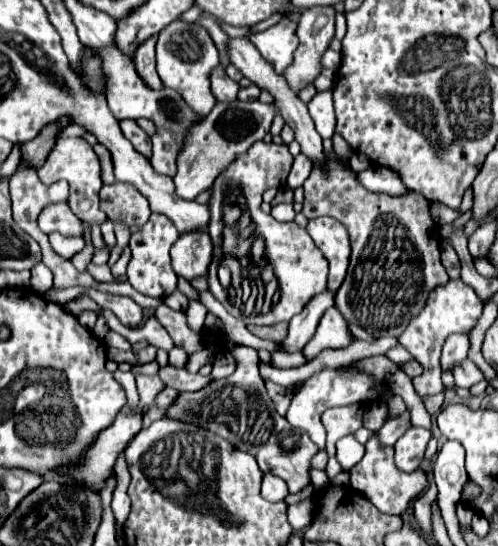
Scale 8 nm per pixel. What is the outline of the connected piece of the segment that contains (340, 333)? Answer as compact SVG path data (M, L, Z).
M332 306L324 312L314 338L302 348L308 360L312 360L324 348L346 348L352 342L352 332L342 314Z

